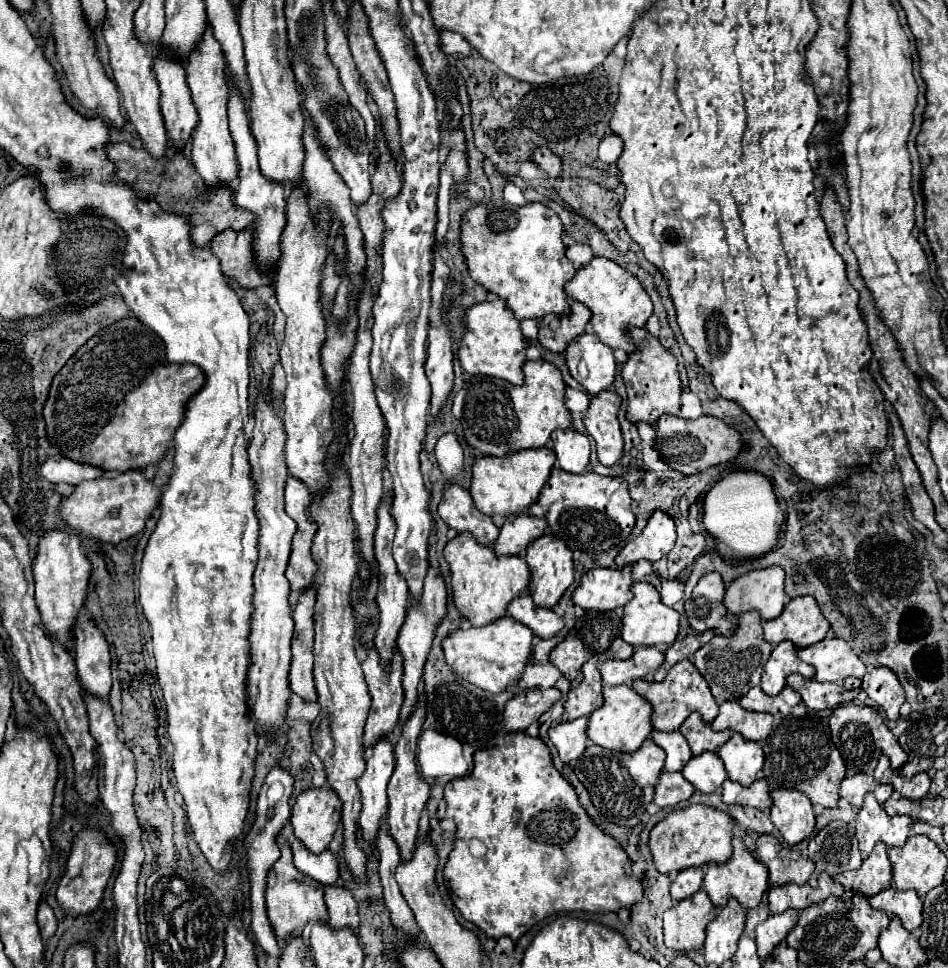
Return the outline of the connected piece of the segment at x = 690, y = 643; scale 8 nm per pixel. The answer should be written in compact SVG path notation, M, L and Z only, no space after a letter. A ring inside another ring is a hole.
M688 634L684 640L676 640L672 646L666 648L666 660L664 660L664 664L654 672L654 680L656 680L656 682L662 682L664 676L668 674L668 670L670 670L676 662L686 660L686 658L692 658L692 654L694 654L696 650L700 650L702 644L704 644L704 642L702 642L700 634Z

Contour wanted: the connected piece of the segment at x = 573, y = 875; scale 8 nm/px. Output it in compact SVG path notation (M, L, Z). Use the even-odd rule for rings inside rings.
M526 732L507 733L502 736L502 739L504 744L500 744L500 746L492 746L486 748L486 750L474 752L474 768L472 768L472 772L468 776L462 776L462 778L456 778L456 780L448 782L446 788L444 788L444 798L446 798L446 804L448 804L446 818L454 820L454 824L456 824L456 842L454 842L454 850L450 852L448 864L444 868L444 878L446 878L448 886L450 886L454 906L462 912L462 916L466 920L474 922L486 936L490 936L494 940L498 940L502 936L510 936L516 942L534 924L538 924L540 920L544 920L544 918L548 918L548 916L552 916L556 912L574 912L574 910L586 910L586 912L618 912L620 908L626 908L626 906L630 908L632 904L636 904L644 896L644 888L632 876L632 860L628 858L628 854L624 852L624 848L620 846L618 840L614 840L612 836L608 836L606 832L602 832L590 820L590 816L586 814L586 810L580 806L574 788L554 768L548 746L538 736L534 738L534 736L526 734Z

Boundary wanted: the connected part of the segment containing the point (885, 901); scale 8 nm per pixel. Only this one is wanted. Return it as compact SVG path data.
M886 888L886 890L878 892L876 896L872 896L870 904L876 910L884 910L888 916L898 916L902 920L902 926L910 932L914 928L918 928L922 922L922 918L920 918L922 902L914 890L900 892L896 888Z

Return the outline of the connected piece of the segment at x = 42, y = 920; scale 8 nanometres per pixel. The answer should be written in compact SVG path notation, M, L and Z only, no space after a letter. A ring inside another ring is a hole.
M42 900L38 906L38 926L40 926L44 940L56 932L56 916L54 916L54 910L48 906L46 900Z

